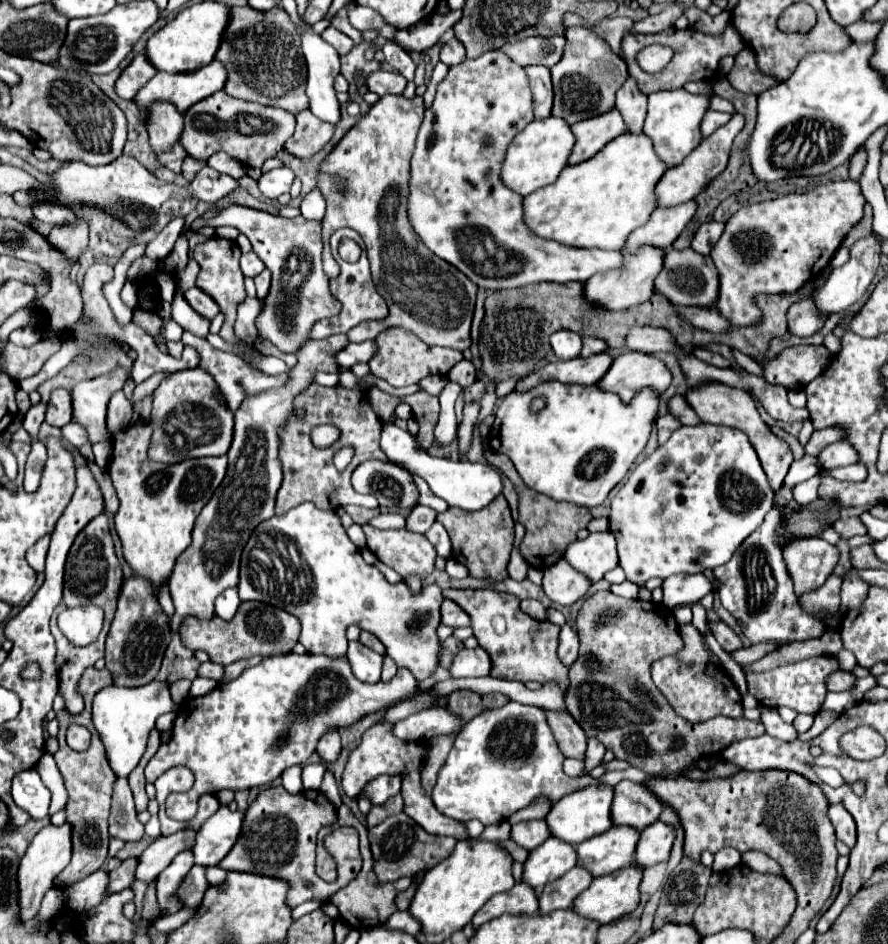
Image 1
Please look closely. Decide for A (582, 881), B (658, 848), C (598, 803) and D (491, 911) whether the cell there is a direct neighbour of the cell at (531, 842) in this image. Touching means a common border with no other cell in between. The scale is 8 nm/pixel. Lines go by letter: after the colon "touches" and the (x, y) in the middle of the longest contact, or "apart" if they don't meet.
A: apart
B: apart
C: touches (547, 828)
D: apart

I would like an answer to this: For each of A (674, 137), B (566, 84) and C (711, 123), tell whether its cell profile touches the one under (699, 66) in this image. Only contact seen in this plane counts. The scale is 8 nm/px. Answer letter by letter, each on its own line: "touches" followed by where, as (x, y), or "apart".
A: touches (664, 89)
B: touches (626, 65)
C: apart

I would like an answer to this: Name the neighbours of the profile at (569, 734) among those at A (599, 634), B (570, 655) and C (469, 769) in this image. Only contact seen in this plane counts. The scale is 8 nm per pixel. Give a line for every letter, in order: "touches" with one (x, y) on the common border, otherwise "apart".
A: touches (577, 723)
B: apart
C: touches (553, 735)

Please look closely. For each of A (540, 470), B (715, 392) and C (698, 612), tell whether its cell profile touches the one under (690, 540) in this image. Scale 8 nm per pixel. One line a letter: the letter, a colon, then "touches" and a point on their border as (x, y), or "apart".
A: touches (628, 474)
B: touches (751, 446)
C: apart

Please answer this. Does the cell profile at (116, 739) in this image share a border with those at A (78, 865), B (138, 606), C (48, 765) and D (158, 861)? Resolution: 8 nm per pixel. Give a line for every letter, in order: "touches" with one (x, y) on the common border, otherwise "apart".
A: touches (99, 733)
B: touches (132, 686)
C: apart
D: apart

